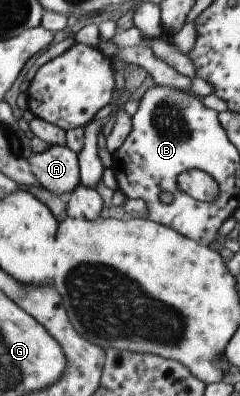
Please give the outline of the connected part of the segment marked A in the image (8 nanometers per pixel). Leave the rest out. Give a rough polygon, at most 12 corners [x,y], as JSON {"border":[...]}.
{"border":[[66,146],[32,154],[28,169],[55,196],[79,185],[77,155]]}

